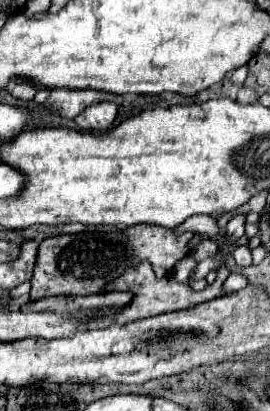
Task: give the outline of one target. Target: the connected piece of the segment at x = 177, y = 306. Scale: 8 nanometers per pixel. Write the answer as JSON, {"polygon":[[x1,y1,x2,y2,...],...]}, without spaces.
{"polygon":[[142,262,138,264,136,268,130,268,126,270,124,276,120,276,116,282,112,282,108,286,108,290,130,290,134,292,134,300,128,304,128,308,124,308,122,314,116,314,116,320,112,322,122,322,122,324,128,324,128,322,136,322,136,320,142,320,142,318,150,318,150,316,158,316,158,314,164,314,164,312,176,312,176,310,184,310,184,308,192,308,200,302,208,302,208,300,214,300,218,296,224,296,224,280,228,278,228,270,220,268,218,270,218,278,214,284,206,286,202,292,196,292,192,290,188,284,182,284,182,282,176,282,172,276,168,278,162,278,162,280,156,280,154,274,152,274,152,268,148,262]]}

